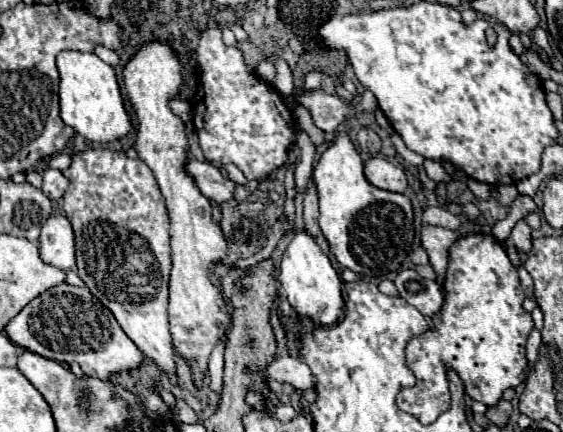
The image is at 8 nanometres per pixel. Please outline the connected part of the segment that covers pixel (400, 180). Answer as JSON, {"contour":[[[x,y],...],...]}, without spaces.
{"contour":[[[384,157],[368,159],[364,163],[364,175],[366,175],[368,183],[372,183],[374,187],[384,189],[384,191],[404,193],[404,189],[408,185],[404,171]]]}

